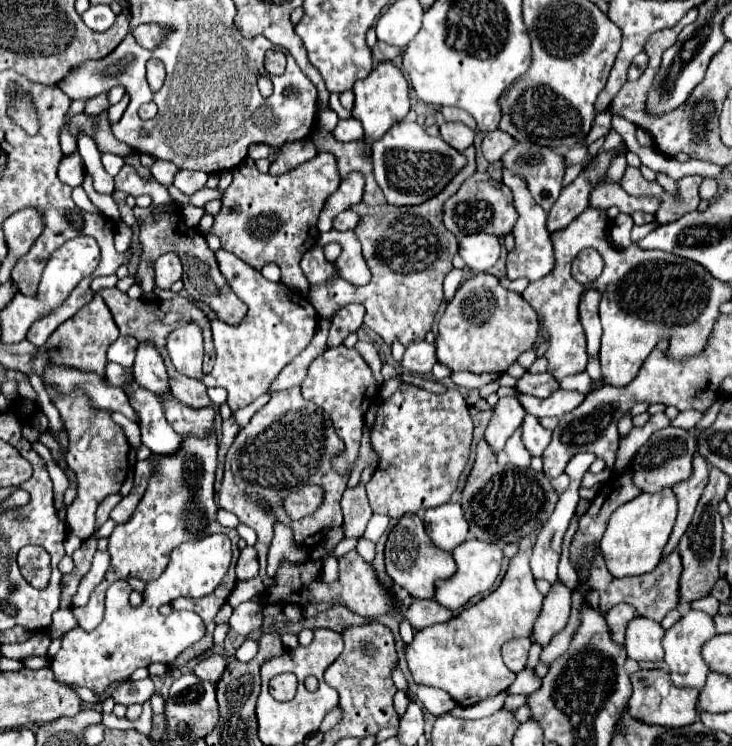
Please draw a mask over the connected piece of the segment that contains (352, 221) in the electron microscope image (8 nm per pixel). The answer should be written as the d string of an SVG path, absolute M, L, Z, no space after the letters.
M342 211L342 215L334 217L334 229L354 229L358 223L358 215L354 211Z

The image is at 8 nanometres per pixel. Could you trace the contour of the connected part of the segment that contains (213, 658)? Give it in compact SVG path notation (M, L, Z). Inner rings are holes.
M210 655L210 657L202 659L194 667L194 675L200 677L200 679L206 679L206 681L216 683L222 677L224 669L226 669L226 659L222 655Z

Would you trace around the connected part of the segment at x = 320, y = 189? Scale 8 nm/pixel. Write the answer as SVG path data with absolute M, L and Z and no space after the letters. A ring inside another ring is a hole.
M318 153L314 159L280 177L260 173L252 159L244 159L232 175L234 181L222 195L222 209L214 215L210 231L220 239L226 251L234 253L254 269L262 269L266 263L274 261L284 275L284 283L294 287L294 291L308 295L310 285L302 275L300 259L316 245L320 237L316 229L318 215L326 199L338 189L340 177L336 159L330 153Z

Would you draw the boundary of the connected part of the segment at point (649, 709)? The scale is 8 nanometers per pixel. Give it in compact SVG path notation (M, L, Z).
M650 669L650 671L636 671L630 675L632 681L632 697L628 703L630 715L642 723L658 725L658 727L686 727L688 723L696 721L696 689L678 689L670 683L664 669Z

